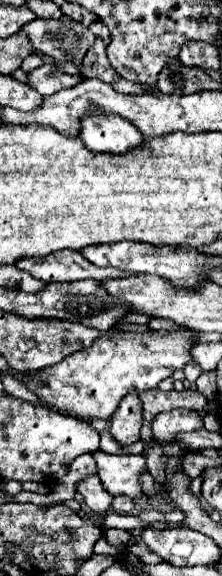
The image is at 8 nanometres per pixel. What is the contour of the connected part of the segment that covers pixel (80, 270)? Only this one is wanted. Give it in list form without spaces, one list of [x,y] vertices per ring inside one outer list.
[[[58,250],[54,254],[48,254],[44,258],[22,258],[16,262],[20,270],[30,272],[42,282],[74,282],[74,280],[102,280],[102,278],[124,278],[128,272],[116,270],[116,268],[98,268],[92,266],[86,258],[82,258],[80,252],[74,250]]]

